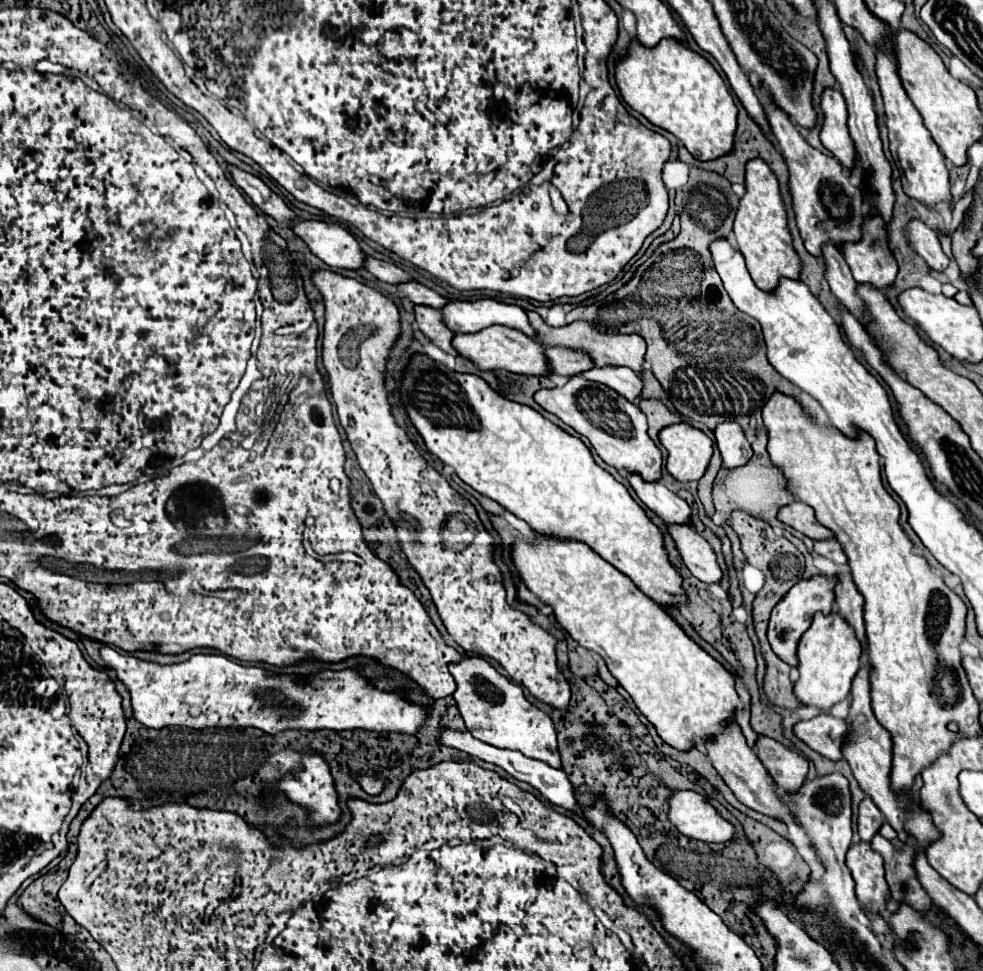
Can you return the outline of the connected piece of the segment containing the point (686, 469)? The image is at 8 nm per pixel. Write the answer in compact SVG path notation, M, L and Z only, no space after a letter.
M676 423L660 431L660 443L668 451L666 469L676 481L698 481L710 463L712 441L688 423Z

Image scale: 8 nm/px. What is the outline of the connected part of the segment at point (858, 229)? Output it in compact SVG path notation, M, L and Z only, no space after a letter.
M764 89L758 91L758 99L768 115L772 135L778 141L778 147L784 155L784 161L790 169L790 189L792 189L792 203L796 211L796 221L800 227L800 235L804 239L804 247L810 255L818 257L824 263L822 247L826 243L832 243L836 247L844 243L858 243L862 239L862 221L864 221L864 209L860 195L862 191L850 183L848 175L844 175L842 165L818 149L810 147L798 133L798 129L792 125L792 121L772 105L772 99L768 99L768 93Z

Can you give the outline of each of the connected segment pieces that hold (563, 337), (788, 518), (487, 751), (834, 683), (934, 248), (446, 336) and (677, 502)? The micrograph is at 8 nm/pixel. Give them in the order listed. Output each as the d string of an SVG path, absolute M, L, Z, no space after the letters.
M528 311L528 317L532 317L532 327L540 333L540 341L548 347L562 345L570 349L588 349L592 353L592 359L598 367L630 367L634 373L644 371L644 353L646 353L646 341L640 335L620 335L620 333L602 333L598 331L590 321L574 321L564 327L550 327L542 321L542 317L534 311Z
M792 503L786 505L784 509L780 509L780 521L794 527L796 531L804 533L806 537L814 539L814 541L822 541L822 539L832 539L834 533L830 529L826 529L824 525L820 525L814 517L814 509L806 503Z
M444 729L444 731L440 731L438 741L440 741L442 745L446 745L446 747L464 751L464 753L468 753L468 755L472 755L472 757L478 757L478 759L482 759L482 761L488 761L488 763L494 763L494 765L502 767L502 769L504 769L508 775L512 775L514 779L524 781L524 783L532 785L534 789L538 789L552 805L564 809L564 811L570 811L570 813L574 813L574 815L584 817L584 807L578 805L578 801L576 801L576 797L574 797L574 787L572 787L572 783L570 783L570 779L566 777L564 771L554 769L554 767L550 767L550 765L546 765L546 763L542 763L542 761L528 759L528 757L524 757L524 755L520 755L520 753L516 753L516 751L498 749L498 747L492 747L492 745L488 745L488 743L482 743L482 741L474 739L474 737L470 735L470 731L464 731L464 733L462 733L462 731L456 731L456 729Z
M816 613L812 627L804 633L800 645L798 645L798 671L800 677L794 683L794 693L804 705L814 705L822 707L828 711L832 705L840 703L846 699L852 687L852 679L860 669L860 655L862 655L862 645L856 639L854 629L848 625L840 613Z
M910 221L906 227L906 235L910 239L912 249L938 273L942 273L948 267L948 257L942 253L940 241L932 229L928 229L922 221Z
M416 305L416 323L420 327L420 331L442 351L450 353L450 355L458 355L458 351L452 347L452 339L454 339L454 331L450 331L444 323L444 317L440 311L436 309L428 309L424 305Z
M628 477L632 489L640 497L640 501L652 509L666 525L688 525L692 527L690 519L690 507L684 499L680 499L676 493L668 491L660 481L656 483L646 483L642 477Z

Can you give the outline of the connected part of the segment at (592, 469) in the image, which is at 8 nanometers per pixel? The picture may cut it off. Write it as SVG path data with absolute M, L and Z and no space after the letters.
M426 355L412 359L402 381L402 401L428 451L442 463L454 467L456 475L474 491L500 503L506 511L524 519L532 531L544 537L586 543L604 561L628 575L638 589L652 597L652 601L662 609L686 603L682 577L668 561L662 531L646 517L644 509L630 497L628 489L594 463L590 449L578 437L568 435L558 425L544 419L538 411L528 409L526 405L516 405L498 395L484 379L448 371L444 365L428 359Z

